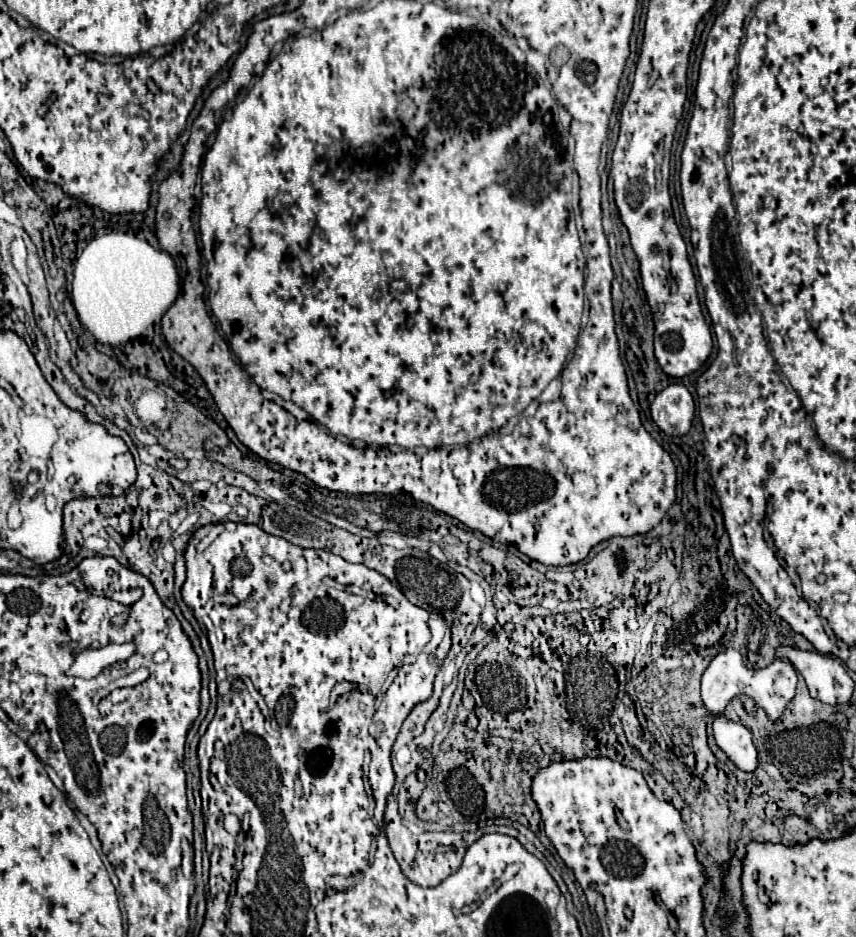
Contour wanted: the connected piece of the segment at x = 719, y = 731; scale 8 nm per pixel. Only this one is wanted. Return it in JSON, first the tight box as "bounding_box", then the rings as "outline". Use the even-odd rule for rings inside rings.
{"bounding_box":[713,722,757,772],"outline":[[[713,722],[715,742],[717,746],[729,756],[729,760],[745,770],[751,772],[757,766],[757,750],[753,746],[752,734],[741,724],[735,722]]]}

